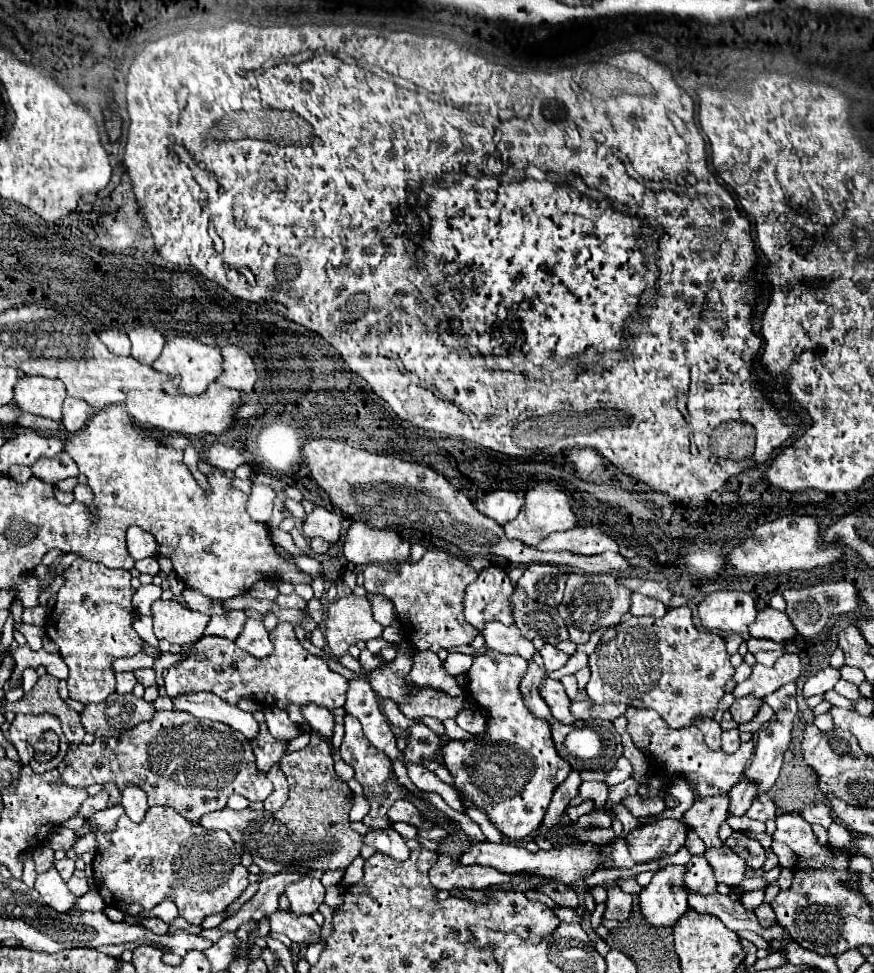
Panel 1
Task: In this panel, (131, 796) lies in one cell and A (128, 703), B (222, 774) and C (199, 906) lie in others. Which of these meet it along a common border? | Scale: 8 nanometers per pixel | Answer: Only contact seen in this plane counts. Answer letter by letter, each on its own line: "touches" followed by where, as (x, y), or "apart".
A: apart
B: touches (138, 788)
C: touches (136, 821)

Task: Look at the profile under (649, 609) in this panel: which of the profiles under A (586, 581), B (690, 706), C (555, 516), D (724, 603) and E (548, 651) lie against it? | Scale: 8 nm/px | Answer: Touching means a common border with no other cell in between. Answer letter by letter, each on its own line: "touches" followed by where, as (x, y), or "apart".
A: touches (630, 603)
B: touches (649, 615)
C: apart
D: apart
E: apart

